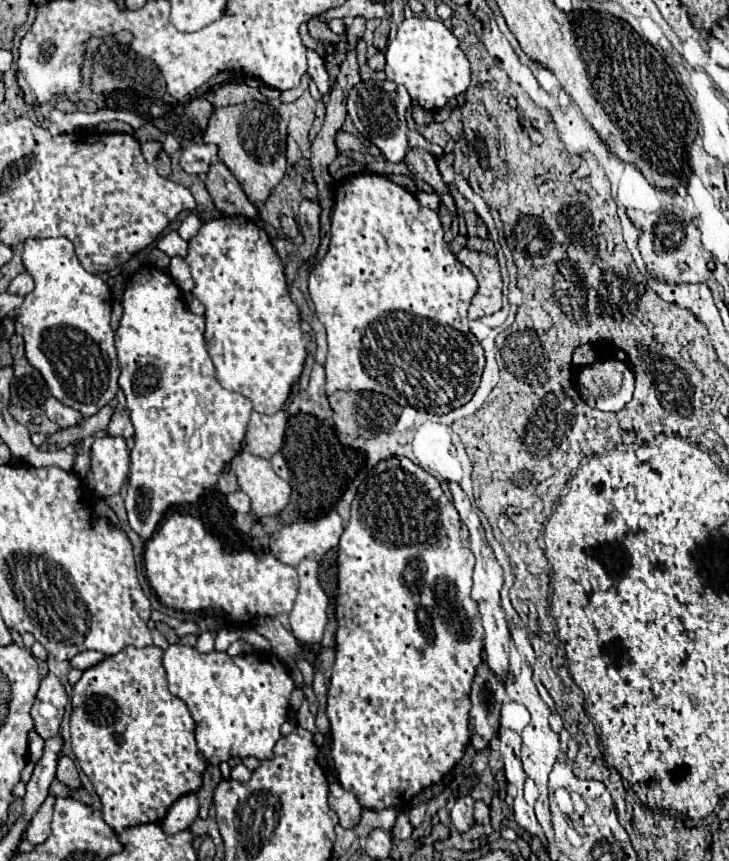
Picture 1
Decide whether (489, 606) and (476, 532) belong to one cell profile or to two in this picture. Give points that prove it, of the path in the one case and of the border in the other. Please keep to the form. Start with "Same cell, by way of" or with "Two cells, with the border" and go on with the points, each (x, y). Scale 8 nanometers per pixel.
Same cell, by way of (490, 605), (480, 572)

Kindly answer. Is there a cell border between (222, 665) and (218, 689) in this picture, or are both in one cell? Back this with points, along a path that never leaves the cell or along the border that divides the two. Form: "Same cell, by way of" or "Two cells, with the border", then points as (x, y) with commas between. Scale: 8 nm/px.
Same cell, by way of (222, 677)

